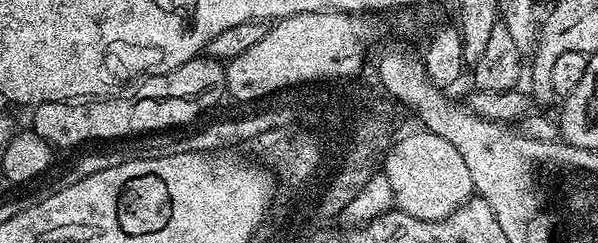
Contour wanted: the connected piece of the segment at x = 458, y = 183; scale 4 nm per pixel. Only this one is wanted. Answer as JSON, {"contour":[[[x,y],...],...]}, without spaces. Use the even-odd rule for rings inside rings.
{"contour":[[[427,131],[419,132],[399,138],[388,161],[384,174],[386,179],[390,179],[392,200],[399,212],[414,215],[414,219],[446,219],[474,196],[470,171],[462,155],[458,155],[458,151],[451,143],[446,143],[446,139]]]}

